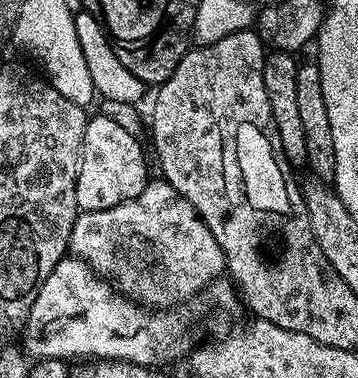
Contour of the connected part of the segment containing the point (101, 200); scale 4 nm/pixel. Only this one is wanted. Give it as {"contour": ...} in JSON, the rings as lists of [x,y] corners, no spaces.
{"contour":[[[96,113],[88,117],[77,176],[77,204],[80,211],[113,208],[117,204],[125,204],[125,200],[141,196],[149,175],[138,140],[136,135],[103,114]]]}

